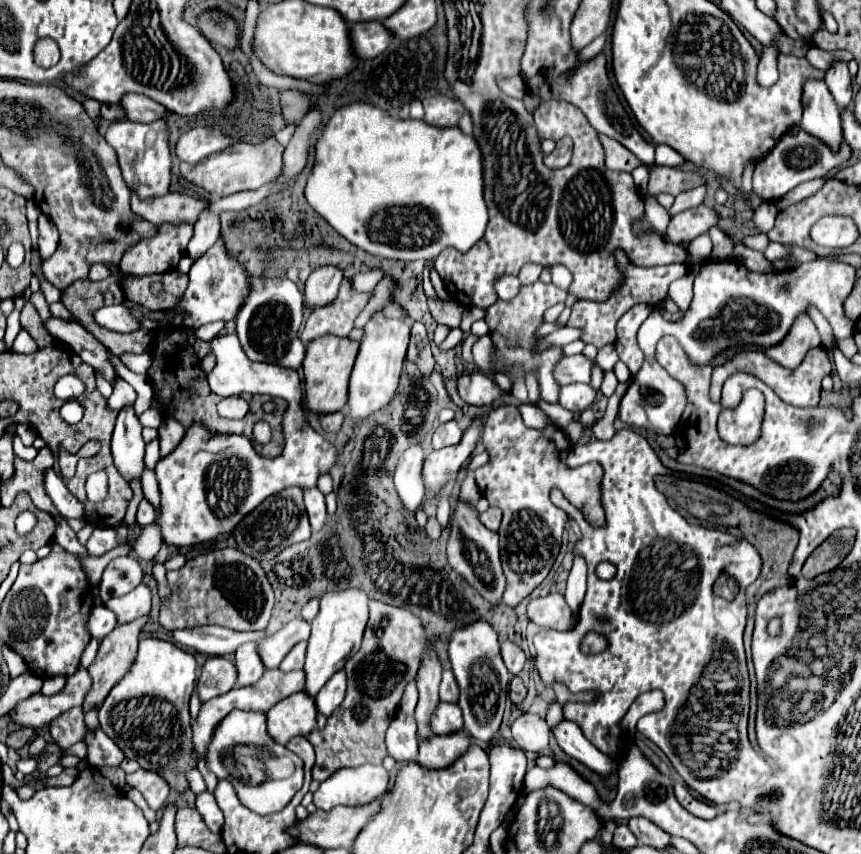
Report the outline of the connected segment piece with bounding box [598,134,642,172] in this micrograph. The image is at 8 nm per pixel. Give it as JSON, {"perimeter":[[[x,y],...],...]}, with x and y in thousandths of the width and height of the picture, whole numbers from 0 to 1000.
{"perimeter":[[[695,157],[695,162],[699,164],[702,178],[704,178],[704,194],[708,199],[725,199],[725,201],[734,201],[734,197],[739,197],[741,192],[746,192],[729,173],[725,173],[720,166],[713,166],[711,162]]]}

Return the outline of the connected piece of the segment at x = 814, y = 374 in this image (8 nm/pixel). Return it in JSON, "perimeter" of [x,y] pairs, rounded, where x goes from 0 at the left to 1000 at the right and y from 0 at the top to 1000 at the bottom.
{"perimeter":[[[945,407],[936,415],[934,424],[929,426],[929,431],[925,433],[915,433],[904,429],[901,424],[897,424],[894,419],[890,419],[887,410],[873,410],[873,412],[857,412],[852,415],[848,422],[843,422],[839,429],[829,429],[829,438],[827,438],[827,447],[825,447],[825,468],[834,471],[836,468],[836,457],[841,445],[846,443],[846,438],[852,436],[871,436],[876,440],[880,440],[890,452],[894,452],[899,457],[899,461],[920,475],[948,475],[952,468],[952,447],[957,440],[962,440],[966,433],[966,424],[964,424],[964,415],[957,407]]]}

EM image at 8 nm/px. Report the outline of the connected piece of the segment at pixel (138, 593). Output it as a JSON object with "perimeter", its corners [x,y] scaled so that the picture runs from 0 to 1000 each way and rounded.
{"perimeter":[[[163,684],[160,689],[156,689],[146,698],[125,703],[123,710],[130,717],[135,717],[137,731],[149,731],[151,726],[172,721],[172,717],[174,717],[174,691],[172,691],[172,686]]]}

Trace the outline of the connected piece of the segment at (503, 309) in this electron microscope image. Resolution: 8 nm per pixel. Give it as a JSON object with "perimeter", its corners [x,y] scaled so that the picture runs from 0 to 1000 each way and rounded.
{"perimeter":[[[623,328],[620,333],[606,335],[604,342],[599,344],[599,349],[595,351],[576,351],[567,363],[564,363],[564,379],[569,384],[569,396],[574,403],[574,412],[571,412],[571,426],[585,436],[592,447],[597,450],[599,443],[595,440],[595,431],[597,429],[606,429],[609,440],[611,438],[623,438],[625,450],[627,450],[627,466],[632,471],[646,473],[648,471],[648,459],[650,452],[643,445],[643,431],[646,426],[655,419],[655,410],[653,405],[636,405],[634,410],[625,410],[625,396],[623,389],[627,384],[627,379],[632,377],[632,365],[643,358],[646,354],[655,354],[657,351],[657,342],[646,337],[643,333],[632,333],[630,328]]]}

